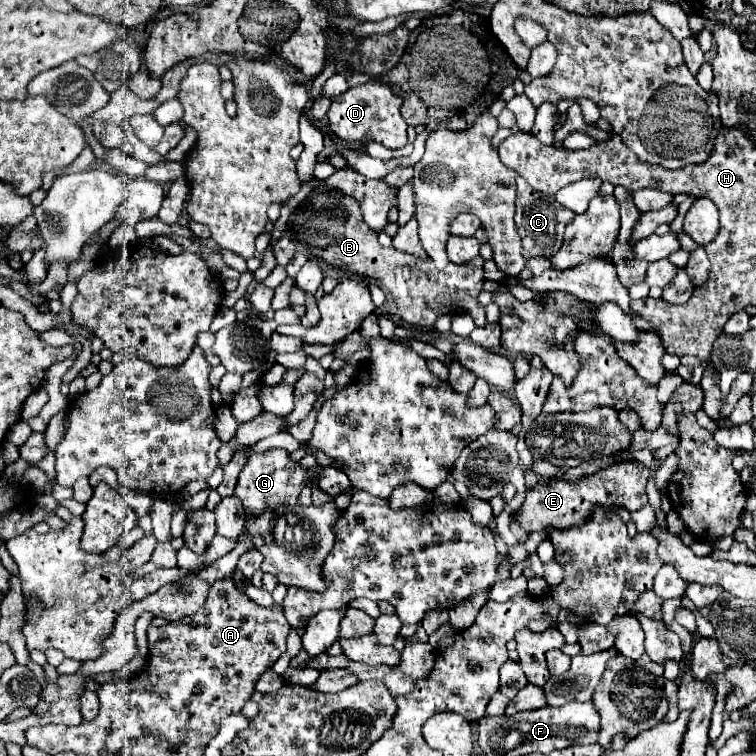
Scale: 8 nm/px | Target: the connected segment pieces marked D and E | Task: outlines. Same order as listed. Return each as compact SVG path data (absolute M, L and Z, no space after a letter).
M372 78L365 84L348 89L340 96L331 99L331 106L327 113L329 127L332 132L346 142L360 142L362 138L370 136L374 142L386 146L386 148L402 148L408 142L406 128L408 124L404 122L400 114L402 98L394 96L392 90L376 79Z
M628 460L622 464L614 464L610 468L598 470L596 474L582 476L578 484L570 484L568 480L562 480L562 478L540 480L528 488L526 500L520 506L518 514L512 516L512 522L516 522L528 534L532 534L532 532L544 530L548 524L560 526L560 528L582 524L592 514L594 504L604 504L610 510L614 510L616 506L624 506L630 512L636 512L648 502L648 496L646 496L648 476L650 476L650 470L642 462Z

